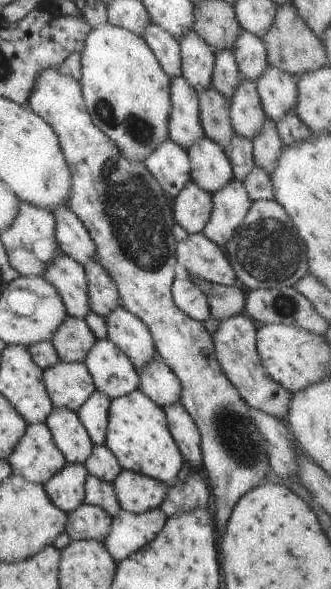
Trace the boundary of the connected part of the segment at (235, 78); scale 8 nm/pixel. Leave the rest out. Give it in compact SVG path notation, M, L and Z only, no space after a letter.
M224 49L217 51L214 58L216 60L214 62L211 86L230 100L241 77L234 53L231 49Z

